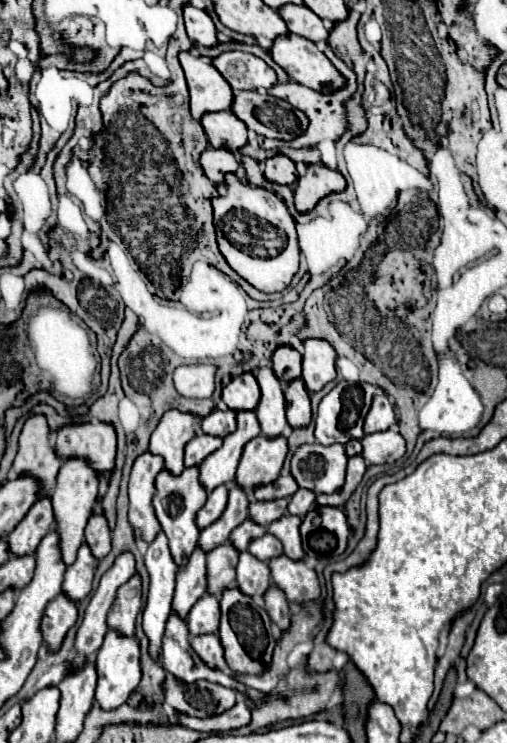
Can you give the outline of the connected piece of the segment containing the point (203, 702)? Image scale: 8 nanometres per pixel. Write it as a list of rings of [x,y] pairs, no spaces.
[[[166,678],[166,704],[186,716],[208,718],[230,710],[236,704],[236,692],[208,680],[194,686],[182,686],[174,678]]]

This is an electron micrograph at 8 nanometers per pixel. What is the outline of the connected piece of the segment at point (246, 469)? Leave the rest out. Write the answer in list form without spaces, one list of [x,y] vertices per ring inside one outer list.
[[[262,436],[254,438],[254,442],[246,446],[238,464],[236,484],[246,492],[252,492],[258,486],[272,484],[280,476],[286,452],[288,446],[284,436],[276,438],[274,442]]]

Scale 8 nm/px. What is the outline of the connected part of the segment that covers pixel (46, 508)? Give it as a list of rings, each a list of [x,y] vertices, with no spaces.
[[[42,498],[36,502],[22,522],[8,534],[8,550],[12,556],[34,556],[40,540],[52,530],[54,512],[50,510],[50,500]]]

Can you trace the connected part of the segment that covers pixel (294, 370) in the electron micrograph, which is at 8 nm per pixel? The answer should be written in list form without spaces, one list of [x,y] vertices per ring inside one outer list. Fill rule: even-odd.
[[[280,346],[272,356],[272,370],[282,384],[298,380],[302,374],[302,356],[290,346]]]

